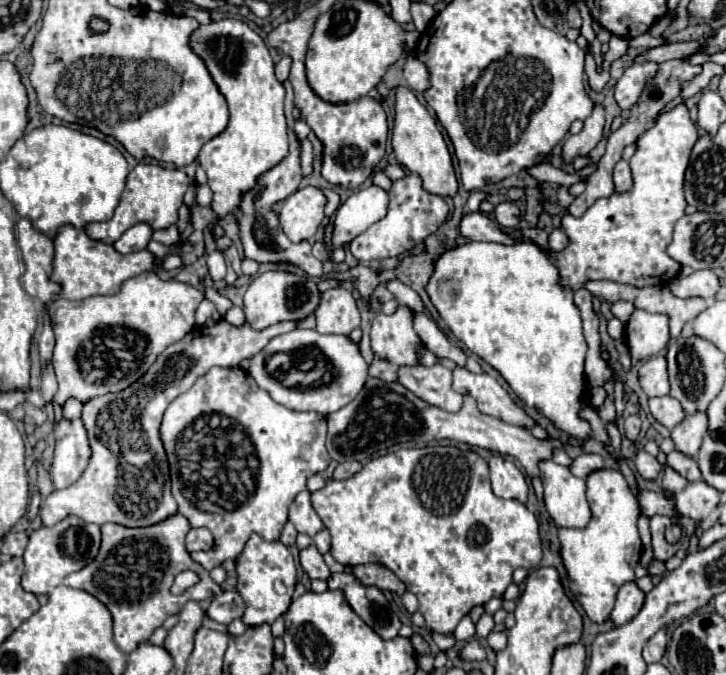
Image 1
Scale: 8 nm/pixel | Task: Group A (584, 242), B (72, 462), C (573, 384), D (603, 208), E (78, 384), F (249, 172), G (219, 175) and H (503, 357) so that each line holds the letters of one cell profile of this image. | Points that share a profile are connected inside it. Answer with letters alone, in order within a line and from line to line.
A D
B
C H
E
F G

